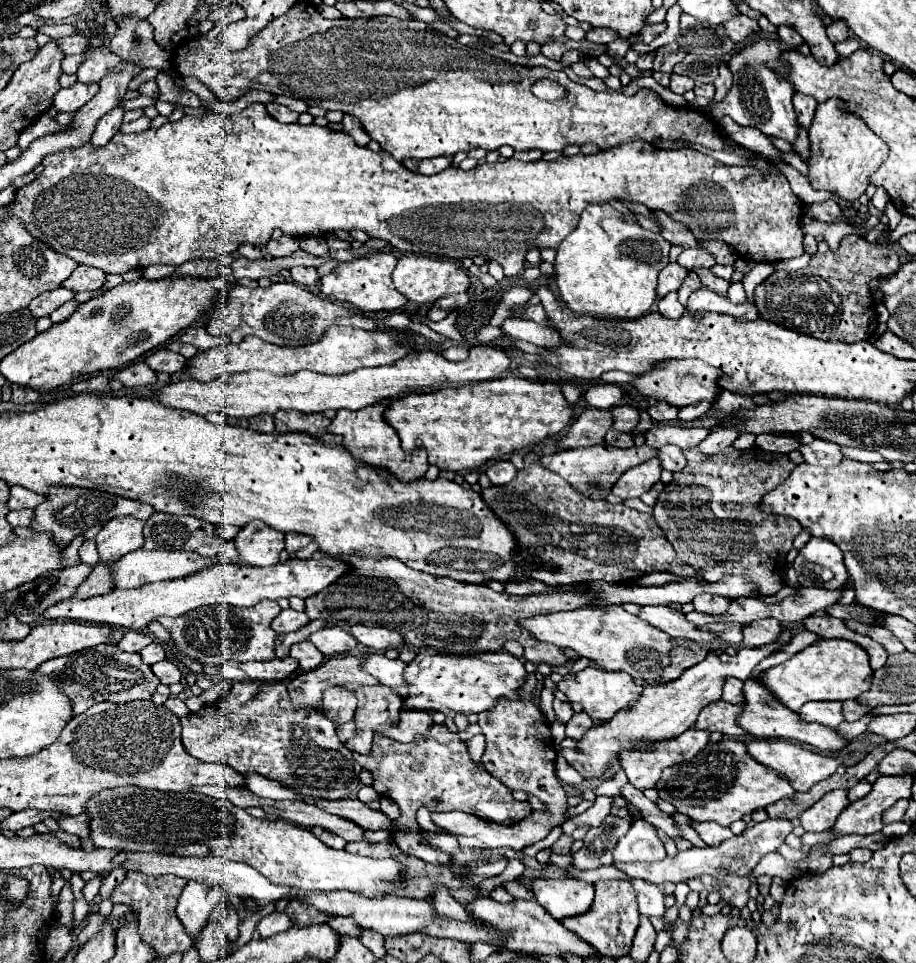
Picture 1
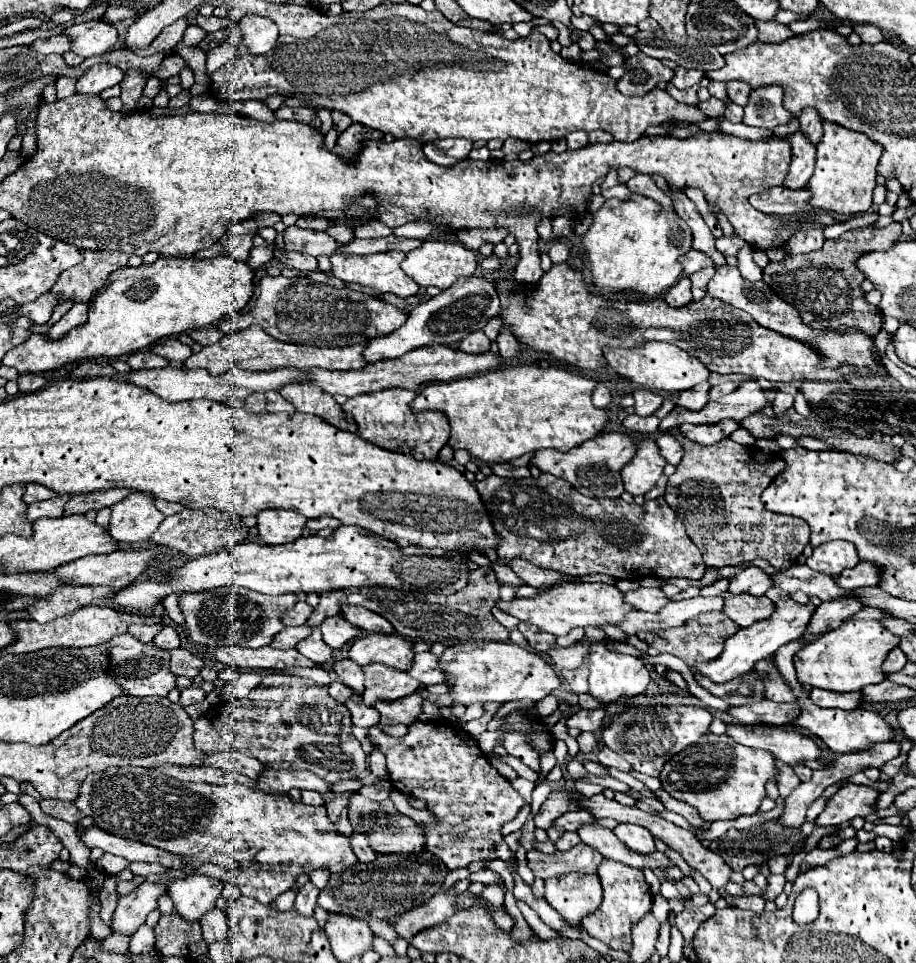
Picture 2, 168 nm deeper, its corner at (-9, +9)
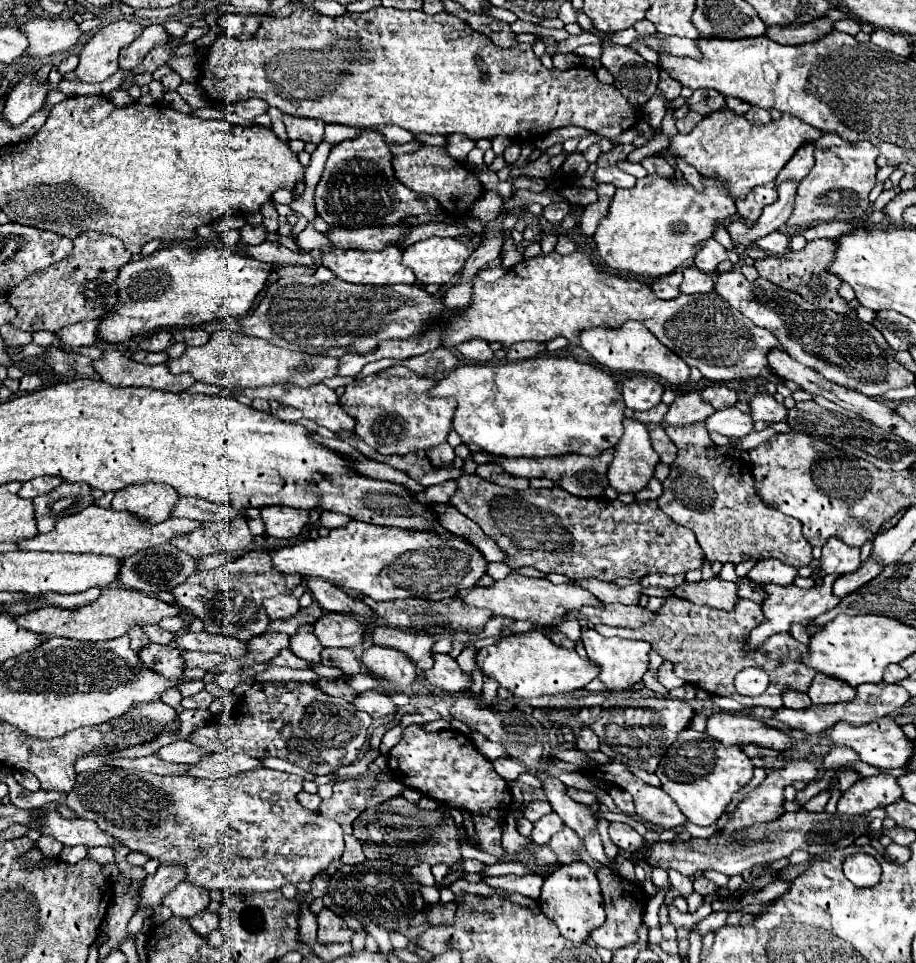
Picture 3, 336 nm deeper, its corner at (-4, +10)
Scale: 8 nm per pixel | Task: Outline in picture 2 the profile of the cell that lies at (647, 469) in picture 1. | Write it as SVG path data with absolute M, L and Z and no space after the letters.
M641 439L637 443L637 455L621 471L625 491L631 495L645 495L655 487L665 465L667 461L661 457L657 443L651 439Z

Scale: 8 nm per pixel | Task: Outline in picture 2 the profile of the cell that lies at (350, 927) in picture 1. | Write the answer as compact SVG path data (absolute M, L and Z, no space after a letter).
M367 919L369 921L369 927L371 927L371 931L373 931L373 935L377 935L377 937L383 937L383 939L387 939L389 943L393 943L395 939L397 939L397 933L393 931L393 929L389 929L389 923L387 921L383 921L383 919Z

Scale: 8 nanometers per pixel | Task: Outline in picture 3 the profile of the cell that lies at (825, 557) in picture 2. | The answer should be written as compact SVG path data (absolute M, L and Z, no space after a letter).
M830 538L822 548L820 568L826 574L848 574L860 568L860 564L860 548L852 548L840 538Z

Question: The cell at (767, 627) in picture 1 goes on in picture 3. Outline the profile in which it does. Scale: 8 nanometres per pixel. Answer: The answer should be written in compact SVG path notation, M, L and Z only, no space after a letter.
M718 576L700 582L684 582L670 590L676 598L686 598L694 604L704 604L720 610L730 610L738 602L738 586L734 582L720 580Z

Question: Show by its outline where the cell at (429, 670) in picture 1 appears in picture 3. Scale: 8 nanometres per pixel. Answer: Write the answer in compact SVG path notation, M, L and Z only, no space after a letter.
M538 630L512 634L498 640L492 646L480 648L476 662L482 666L484 674L496 678L500 686L508 688L522 702L528 702L530 698L544 696L544 694L582 690L588 682L592 682L600 674L598 664L580 658L576 650L566 650L562 646L556 646L548 636L544 636Z

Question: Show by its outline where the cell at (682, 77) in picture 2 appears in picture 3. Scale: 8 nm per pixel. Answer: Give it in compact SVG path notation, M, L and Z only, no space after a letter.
M664 70L660 72L660 82L658 82L658 90L664 94L666 100L674 100L680 96L680 90L682 90L682 84L672 80L672 76Z

